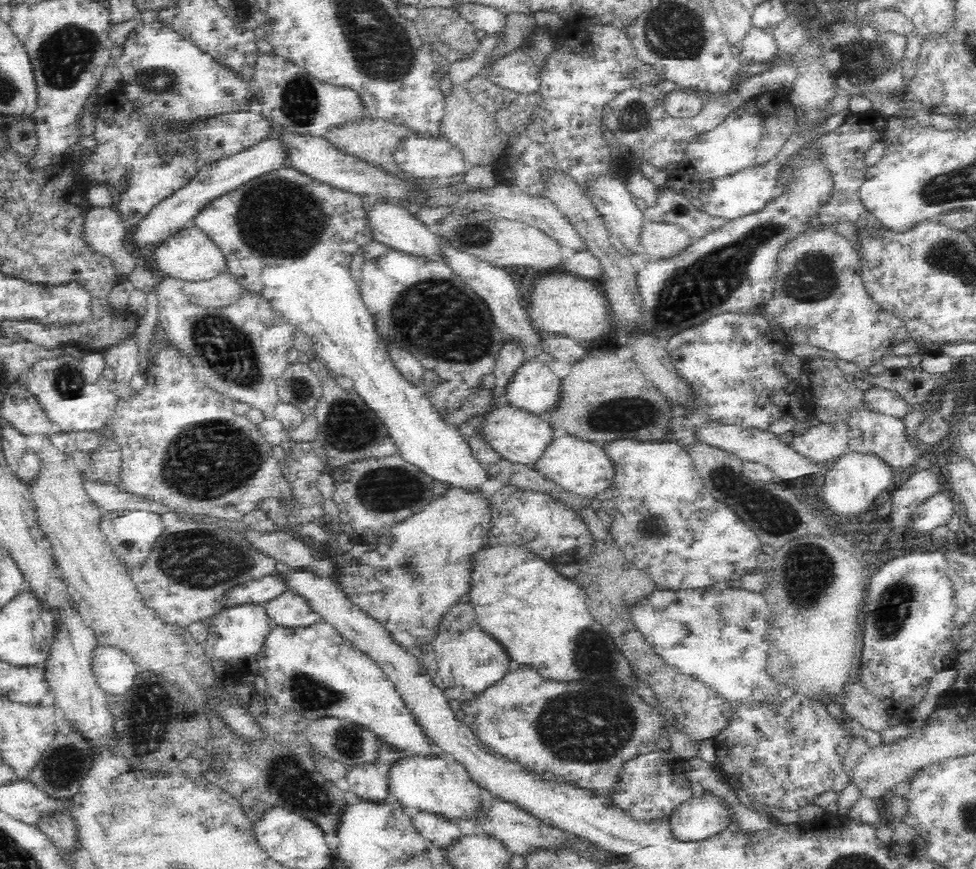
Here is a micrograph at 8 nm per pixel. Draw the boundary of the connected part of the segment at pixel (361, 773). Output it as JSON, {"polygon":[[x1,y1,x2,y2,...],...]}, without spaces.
{"polygon":[[377,763,350,767,342,788,345,794,357,801,382,803,392,799,386,771]]}

